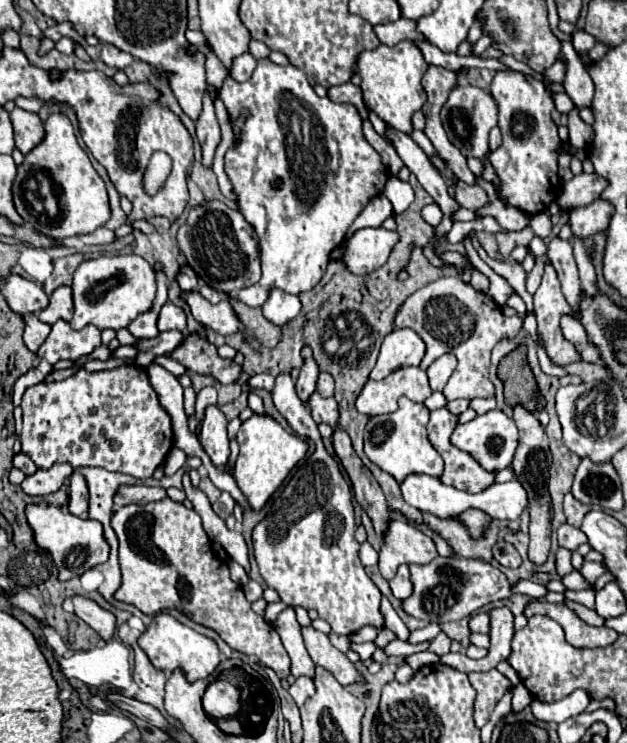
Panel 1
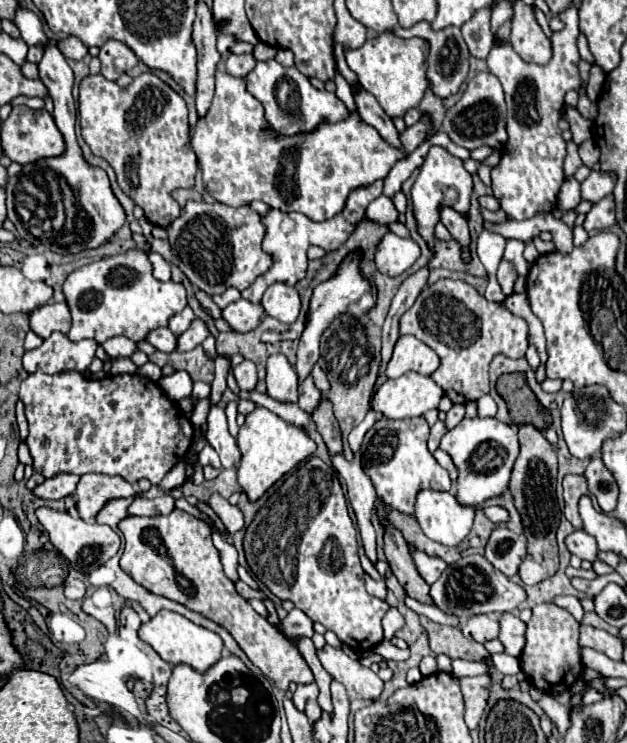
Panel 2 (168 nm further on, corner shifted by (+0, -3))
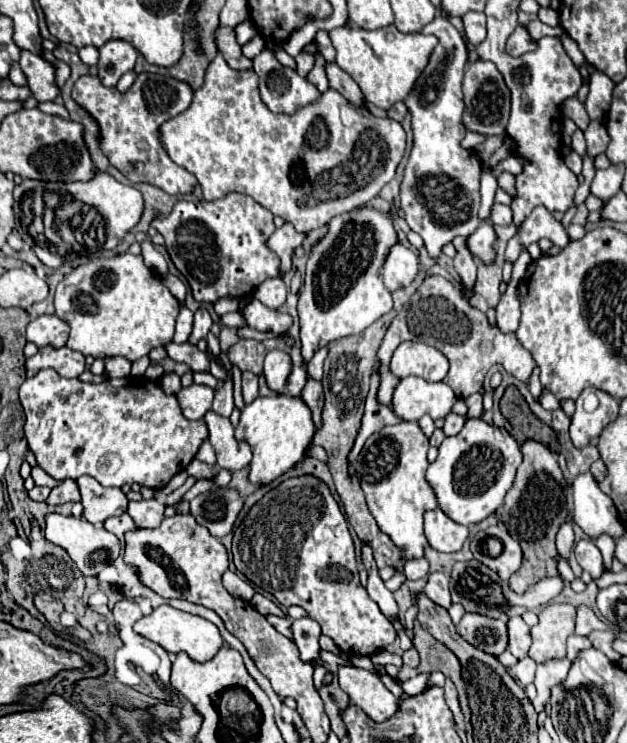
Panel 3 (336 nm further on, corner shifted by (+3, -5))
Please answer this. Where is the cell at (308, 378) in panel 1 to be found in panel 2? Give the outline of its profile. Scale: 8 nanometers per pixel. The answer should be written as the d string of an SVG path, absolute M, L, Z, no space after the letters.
M350 253L338 273L330 279L330 281L324 281L320 285L314 287L314 295L312 295L312 301L310 301L310 311L308 311L308 321L306 321L306 329L300 337L300 347L298 347L298 361L296 361L296 373L298 373L298 379L304 381L304 377L310 375L312 367L316 365L318 361L318 343L320 343L320 335L322 331L328 327L328 323L340 313L340 311L348 311L352 313L354 317L360 317L362 313L366 313L372 305L374 305L374 287L364 281L360 277L360 271L358 271L358 259L360 259L360 253Z

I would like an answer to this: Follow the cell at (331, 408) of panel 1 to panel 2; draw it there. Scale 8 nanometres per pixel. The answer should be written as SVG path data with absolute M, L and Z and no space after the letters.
M306 377L300 385L298 385L298 393L300 393L300 399L298 399L298 407L304 409L306 413L314 413L320 405L320 401L324 401L324 395L314 387L312 383L312 377Z

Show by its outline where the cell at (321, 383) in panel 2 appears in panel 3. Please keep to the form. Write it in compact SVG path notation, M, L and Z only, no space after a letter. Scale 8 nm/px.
M323 347L323 349L319 349L315 355L313 355L313 359L307 363L307 373L313 377L313 379L321 379L321 375L323 375L323 361L325 361L325 357L327 357L327 347Z

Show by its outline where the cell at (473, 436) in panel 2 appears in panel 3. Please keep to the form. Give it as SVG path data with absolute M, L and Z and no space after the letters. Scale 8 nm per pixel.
M467 419L461 433L445 437L439 457L429 465L425 479L433 487L439 509L455 523L469 527L481 523L503 505L519 463L521 447L505 429L489 425L483 419Z

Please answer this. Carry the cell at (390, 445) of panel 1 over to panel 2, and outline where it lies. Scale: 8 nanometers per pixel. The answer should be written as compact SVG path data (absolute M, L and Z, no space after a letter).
M424 417L412 419L380 419L372 429L368 429L362 441L362 467L366 475L372 479L378 497L382 501L402 513L414 513L414 497L420 489L436 489L436 491L450 491L450 475L444 467L438 465L434 455L426 449L428 439L428 423Z

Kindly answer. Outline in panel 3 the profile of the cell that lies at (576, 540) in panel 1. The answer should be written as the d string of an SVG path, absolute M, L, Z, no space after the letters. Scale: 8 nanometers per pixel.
M579 541L575 545L575 557L577 557L577 563L593 577L601 577L605 571L609 571L605 565L603 565L603 557L599 553L599 549L595 547L593 541Z

